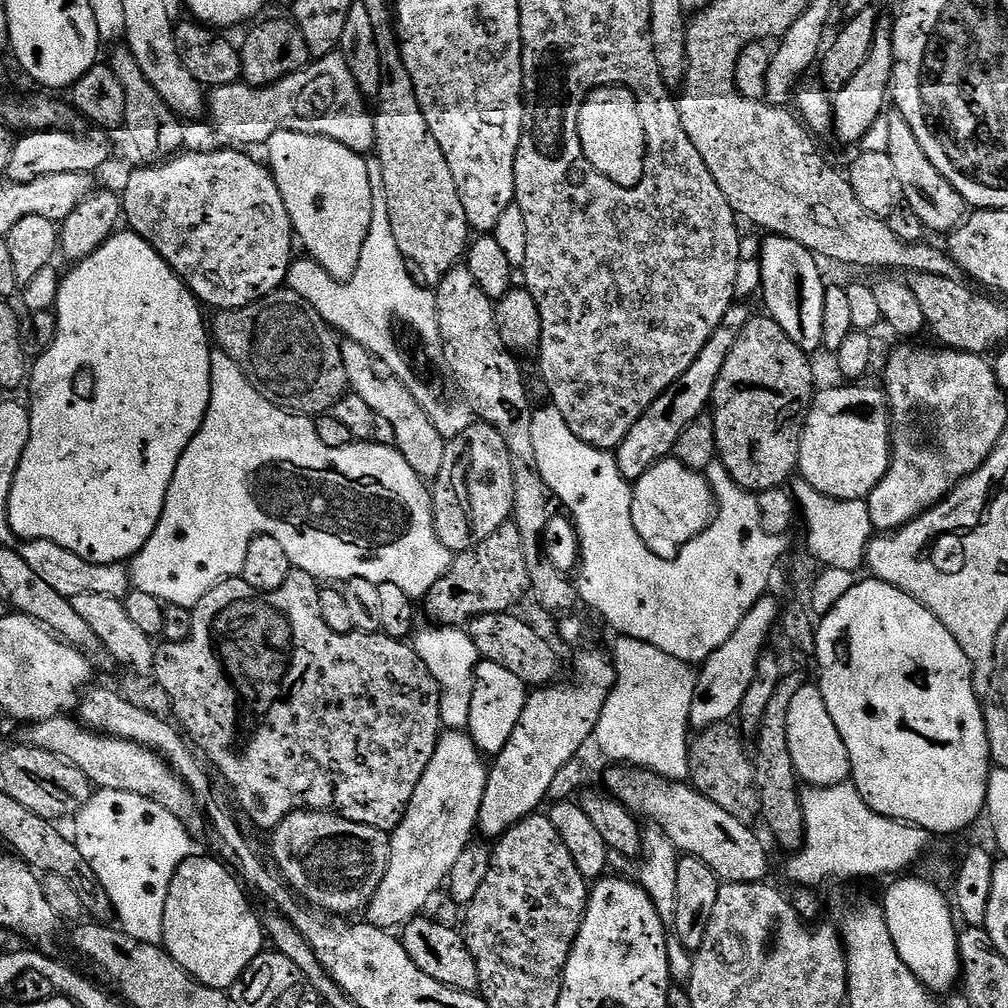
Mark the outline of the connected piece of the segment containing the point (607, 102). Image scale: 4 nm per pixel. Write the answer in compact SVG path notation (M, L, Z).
M612 85L592 91L579 111L578 128L585 163L593 171L623 188L636 188L640 184L647 156L645 130L636 99L628 88Z

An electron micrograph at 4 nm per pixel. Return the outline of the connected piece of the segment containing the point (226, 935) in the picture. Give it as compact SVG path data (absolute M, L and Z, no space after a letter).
M193 854L174 874L164 911L162 947L198 982L211 988L231 989L266 948L261 917L244 897L241 881L219 859Z

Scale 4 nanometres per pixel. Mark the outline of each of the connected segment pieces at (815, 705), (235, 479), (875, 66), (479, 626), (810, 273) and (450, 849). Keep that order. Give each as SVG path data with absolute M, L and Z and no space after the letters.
M801 683L794 694L787 715L786 731L790 757L795 760L796 773L805 785L829 788L845 783L851 777L850 754L846 754L842 734L838 734L838 726L834 726L834 718L830 718L830 710L826 710L826 702L815 683Z
M213 351L210 362L210 378L212 379L212 393L210 406L206 410L206 418L198 430L198 434L186 446L182 458L178 462L178 470L174 470L174 478L170 482L170 490L166 494L166 502L162 510L162 518L150 534L150 542L142 546L138 555L132 557L131 587L138 592L154 594L165 605L174 608L193 609L196 603L204 597L215 584L225 578L236 578L244 571L244 559L250 542L256 536L278 538L282 550L286 550L286 558L290 558L293 569L310 574L317 582L343 582L350 578L366 578L375 584L393 584L413 598L423 598L428 591L450 570L454 554L436 536L434 530L434 514L432 513L432 493L429 485L420 479L420 475L410 470L410 462L402 458L396 447L384 447L373 442L354 442L350 447L342 450L330 450L318 442L318 430L309 417L290 412L272 404L267 398L249 382L240 367L228 357L225 352Z
M880 22L877 23L866 62L862 62L858 74L854 74L854 78L850 78L850 82L846 82L846 86L842 86L842 90L835 93L832 102L834 136L837 136L842 143L859 145L863 141L866 130L870 130L870 126L874 126L874 122L878 122L885 115L884 103L887 105L890 100L893 66L892 24Z
M512 612L475 616L468 621L466 631L483 659L498 662L500 668L510 670L510 674L515 674L526 686L547 686L559 677L556 675L560 672L560 660L551 642L543 640L538 629L531 628Z
M768 234L760 248L760 288L764 291L767 315L802 351L815 354L822 348L822 310L826 279L820 273L821 261L806 246L785 236Z
M448 730L436 741L426 774L422 774L414 798L410 798L403 818L391 833L386 874L368 903L367 923L375 928L399 929L421 915L432 895L445 887L458 854L473 843L488 769L485 757L467 731Z

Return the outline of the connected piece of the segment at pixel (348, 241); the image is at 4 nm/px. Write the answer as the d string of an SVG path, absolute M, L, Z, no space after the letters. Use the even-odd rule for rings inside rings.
M279 132L274 134L274 138L270 138L266 145L268 151L267 167L272 169L272 176L276 179L278 190L282 194L282 202L286 202L286 210L290 214L290 222L292 223L292 231L295 239L304 243L304 248L309 257L315 260L318 266L322 266L322 270L326 270L326 274L330 274L336 280L348 280L354 274L354 270L358 270L360 259L362 258L362 246L366 246L366 238L370 230L370 222L372 221L372 198L374 189L372 189L372 180L374 184L374 176L368 173L368 164L361 153L350 150L346 146L342 146L342 142L334 142L325 136L311 136L310 134L298 134L297 132Z

